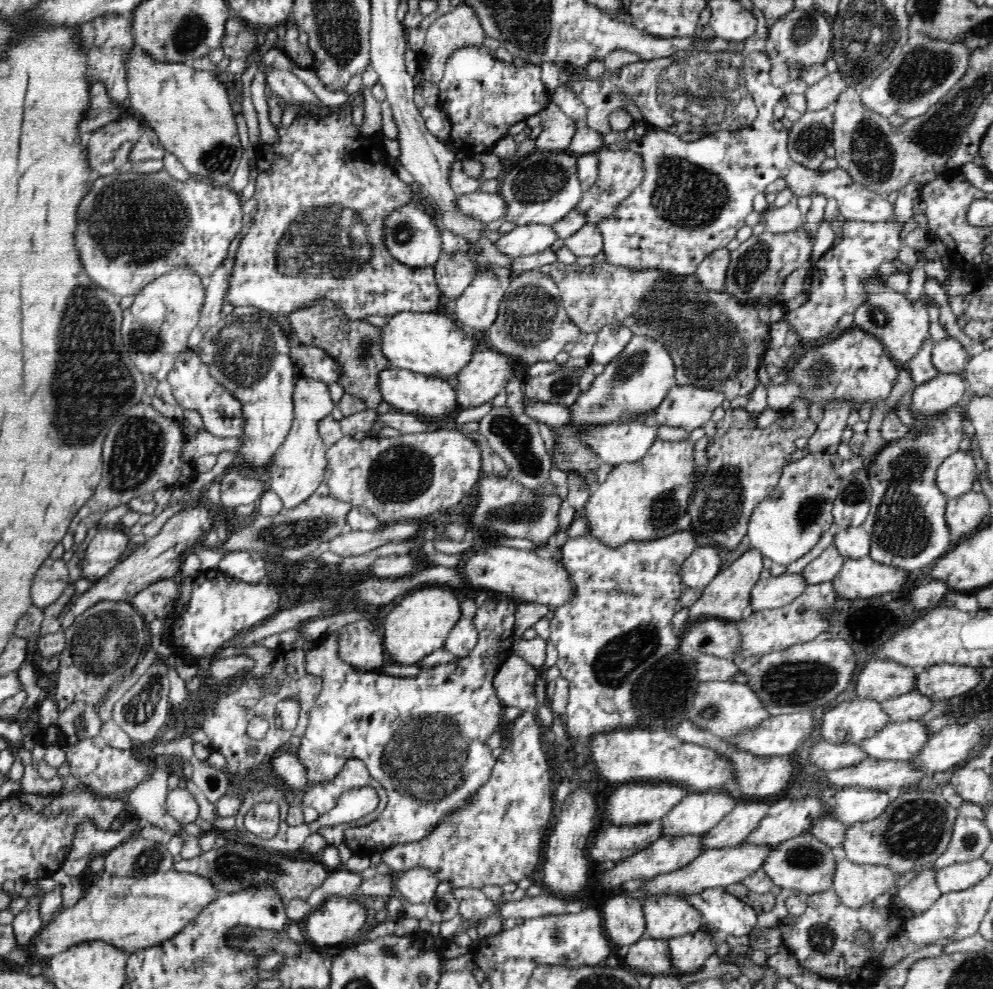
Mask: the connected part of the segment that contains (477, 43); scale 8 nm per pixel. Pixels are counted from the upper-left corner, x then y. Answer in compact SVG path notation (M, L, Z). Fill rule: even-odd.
M462 2L452 12L448 12L448 14L444 14L444 16L434 20L428 26L425 44L417 57L418 72L422 76L423 82L439 85L445 72L446 61L451 54L465 47L481 47L486 38L484 28L482 28L482 23L478 21L476 13Z

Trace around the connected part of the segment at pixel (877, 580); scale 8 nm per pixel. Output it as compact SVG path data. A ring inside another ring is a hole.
M870 556L845 560L844 566L831 580L837 598L856 600L897 592L910 582L906 571L874 562Z

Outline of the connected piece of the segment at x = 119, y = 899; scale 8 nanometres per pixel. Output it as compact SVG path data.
M159 870L151 875L141 875L130 881L103 873L101 879L90 883L83 897L73 907L63 908L50 924L46 924L32 940L30 951L36 952L49 960L54 955L66 952L68 947L86 942L86 940L101 940L120 948L127 954L138 952L144 948L159 945L161 942L178 934L196 915L205 909L210 902L221 893L216 890L205 876L193 872L178 872L176 870Z

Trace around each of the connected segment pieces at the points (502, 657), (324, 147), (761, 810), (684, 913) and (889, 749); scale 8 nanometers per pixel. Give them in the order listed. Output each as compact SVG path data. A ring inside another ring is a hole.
M487 598L486 601L476 609L475 616L473 618L476 631L478 631L479 642L476 647L467 657L458 659L457 661L451 661L446 664L439 664L435 667L424 667L414 678L412 677L394 677L387 675L385 672L379 670L366 670L362 668L356 668L352 665L348 665L342 660L337 653L338 649L338 634L334 632L326 638L314 649L306 653L305 667L306 671L315 677L322 680L322 690L318 694L318 698L315 700L313 710L310 712L309 724L305 733L301 736L300 745L291 749L299 762L306 767L306 777L308 777L306 788L314 785L320 785L332 781L341 771L345 762L348 759L356 758L362 760L367 766L370 775L374 781L380 783L387 794L387 805L384 810L378 815L376 820L373 820L368 827L364 826L351 826L348 829L344 829L344 843L350 848L350 850L356 856L368 856L372 857L376 853L389 849L393 845L408 844L418 842L422 838L426 838L430 832L434 831L434 828L442 822L442 816L446 812L452 810L458 810L462 804L466 804L474 792L477 792L478 788L487 784L487 781L491 778L491 773L496 764L496 758L492 755L492 749L486 743L488 736L499 728L500 720L502 720L502 710L504 704L497 697L494 690L493 678L498 672L500 665L513 654L513 642L514 642L514 614L516 614L516 604L509 602L508 600L492 600Z
M346 104L337 109L332 109L330 115L326 115L320 120L311 118L310 116L296 116L295 120L288 126L276 127L278 133L278 142L274 144L266 144L259 141L256 144L256 162L255 169L258 176L255 182L255 198L256 209L248 218L250 221L249 231L244 238L241 238L240 244L235 254L234 268L232 268L232 276L230 276L230 287L225 302L230 302L232 306L256 306L263 313L272 314L273 316L290 314L296 312L298 308L308 308L310 304L314 304L314 300L318 298L326 298L335 302L338 308L344 311L344 314L350 320L365 320L368 316L396 316L400 312L414 313L438 313L445 310L442 304L442 293L438 289L435 279L434 267L412 268L402 262L396 260L384 244L384 220L396 208L400 208L410 202L410 194L412 189L410 185L404 183L390 163L389 157L382 150L380 143L382 132L364 135L352 121L352 106Z
M741 800L710 832L702 834L700 845L704 850L740 845L769 813L770 807L771 804L764 802L744 804L744 800Z
M646 894L642 903L647 936L668 940L704 929L701 913L678 896Z
M906 721L886 724L880 732L860 742L866 756L880 760L910 761L912 756L924 748L926 740L932 735L924 721Z

